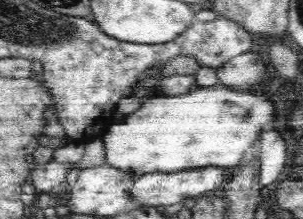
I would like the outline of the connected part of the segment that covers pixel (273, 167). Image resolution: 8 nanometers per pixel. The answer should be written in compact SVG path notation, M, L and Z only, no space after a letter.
M271 128L262 134L259 148L262 150L258 154L260 181L266 187L273 188L276 185L276 180L285 170L287 142L279 132Z

